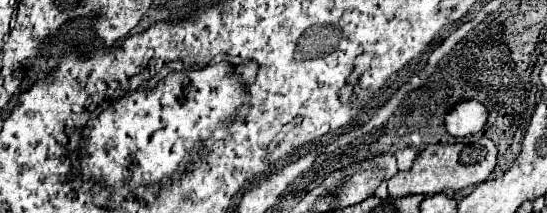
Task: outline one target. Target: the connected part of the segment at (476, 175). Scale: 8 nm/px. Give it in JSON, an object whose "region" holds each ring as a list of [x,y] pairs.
{"region":[[[427,145],[415,159],[409,171],[399,171],[387,183],[391,197],[405,197],[405,195],[435,195],[435,193],[455,193],[459,189],[483,183],[489,173],[495,169],[497,163],[497,147],[495,145],[481,145],[481,153],[477,153],[475,161],[465,161],[461,157],[465,145]]]}

